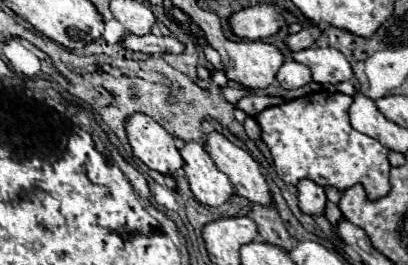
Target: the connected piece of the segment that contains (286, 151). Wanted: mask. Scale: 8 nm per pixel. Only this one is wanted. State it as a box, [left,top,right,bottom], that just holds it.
[256,89,390,199]

